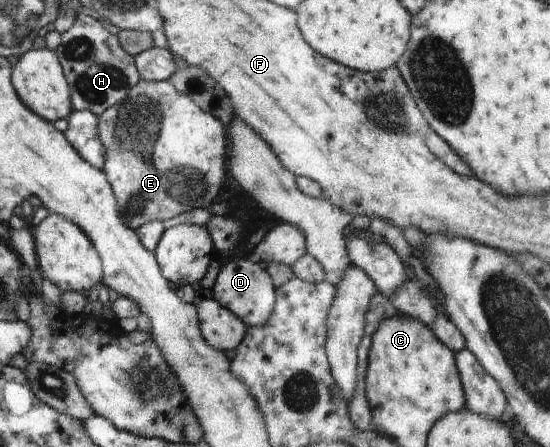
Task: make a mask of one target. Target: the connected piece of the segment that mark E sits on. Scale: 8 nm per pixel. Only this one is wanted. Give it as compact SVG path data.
M169 81L139 82L128 95L98 116L98 135L103 145L102 171L105 173L123 222L133 230L153 221L163 222L195 209L209 209L225 180L225 158L229 158L227 127L201 110Z

